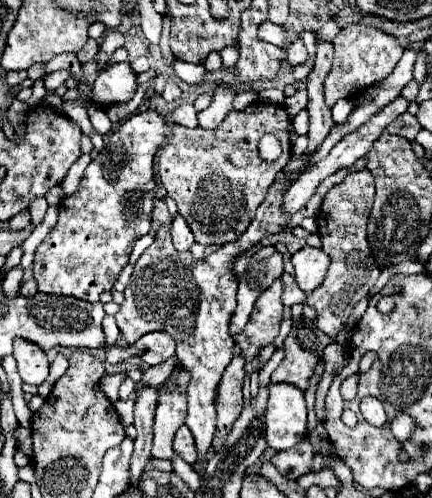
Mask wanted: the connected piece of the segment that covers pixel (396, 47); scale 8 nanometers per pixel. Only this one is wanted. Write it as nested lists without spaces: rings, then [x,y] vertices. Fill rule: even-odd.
[[[363,23],[343,25],[333,45],[335,59],[325,79],[325,103],[329,103],[329,107],[333,107],[339,99],[351,99],[355,93],[371,87],[375,81],[383,81],[389,73],[393,73],[404,52],[404,48],[395,37],[367,27]]]

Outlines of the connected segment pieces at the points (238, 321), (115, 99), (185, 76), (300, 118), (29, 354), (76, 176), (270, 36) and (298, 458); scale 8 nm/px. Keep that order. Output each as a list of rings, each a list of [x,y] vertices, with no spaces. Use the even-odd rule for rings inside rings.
[[[261,247],[251,255],[249,269],[239,277],[237,307],[229,321],[229,335],[237,337],[249,321],[259,295],[283,275],[283,255],[275,247]]]
[[[119,63],[103,69],[93,85],[93,101],[97,105],[111,105],[111,103],[125,103],[137,91],[135,73],[131,71],[129,63]]]
[[[175,59],[173,69],[189,85],[201,85],[207,79],[207,69],[203,65],[193,65],[193,63],[185,63],[185,61]]]
[[[306,109],[300,111],[293,120],[293,127],[296,135],[303,136],[308,133],[308,113]]]
[[[17,339],[13,347],[15,347],[13,357],[17,359],[17,367],[23,383],[41,385],[49,375],[49,361],[41,351],[41,347],[37,347],[35,343],[23,343],[23,339]]]
[[[81,155],[81,157],[79,157],[79,161],[69,169],[67,177],[65,177],[65,179],[63,179],[63,183],[61,183],[61,187],[63,187],[65,195],[73,195],[73,193],[77,191],[79,181],[81,181],[81,175],[83,175],[83,171],[85,171],[85,167],[87,167],[89,163],[91,163],[91,155]]]
[[[265,23],[265,27],[259,31],[259,37],[285,49],[287,47],[287,35],[285,35],[285,29],[283,27],[277,27],[273,23]]]
[[[303,439],[295,451],[281,451],[271,457],[271,463],[287,479],[299,479],[313,469],[313,447],[309,439]]]

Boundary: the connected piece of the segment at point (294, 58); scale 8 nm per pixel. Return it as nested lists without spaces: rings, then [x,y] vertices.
[[[297,39],[297,41],[291,43],[289,49],[287,49],[287,63],[289,63],[291,67],[297,67],[297,65],[301,65],[301,63],[305,63],[305,61],[307,61],[307,49],[305,49],[305,45]]]

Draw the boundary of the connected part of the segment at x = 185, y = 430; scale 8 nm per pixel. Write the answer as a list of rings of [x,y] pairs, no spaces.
[[[181,427],[181,429],[175,433],[173,451],[175,451],[177,455],[181,455],[189,465],[193,465],[193,463],[197,461],[197,447],[195,447],[195,439],[193,439],[189,427]]]

